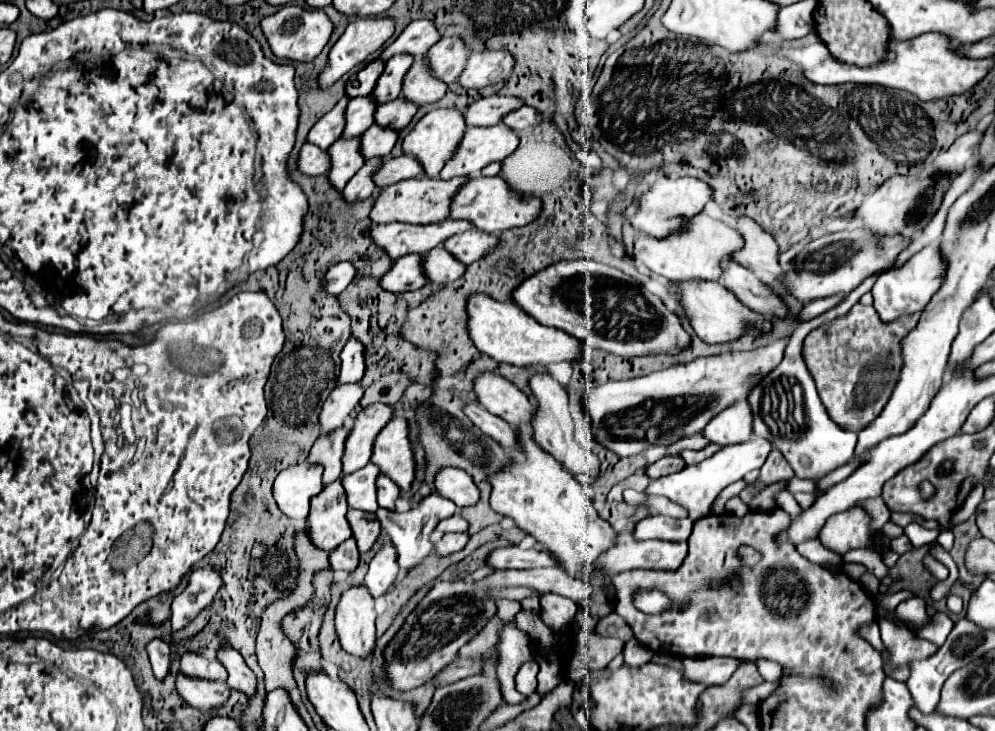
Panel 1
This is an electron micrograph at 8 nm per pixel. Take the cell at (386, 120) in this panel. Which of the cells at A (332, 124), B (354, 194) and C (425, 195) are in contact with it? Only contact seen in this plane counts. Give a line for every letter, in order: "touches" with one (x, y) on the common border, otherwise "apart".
A: apart
B: apart
C: apart

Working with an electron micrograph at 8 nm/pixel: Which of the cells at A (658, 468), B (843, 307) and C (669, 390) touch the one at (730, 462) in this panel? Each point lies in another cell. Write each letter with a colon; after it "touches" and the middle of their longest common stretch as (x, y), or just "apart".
A: touches (669, 473)
B: touches (764, 438)
C: apart

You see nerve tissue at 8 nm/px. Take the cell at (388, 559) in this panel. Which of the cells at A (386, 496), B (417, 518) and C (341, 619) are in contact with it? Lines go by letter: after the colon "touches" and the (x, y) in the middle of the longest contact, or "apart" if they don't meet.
A: apart
B: touches (395, 552)
C: touches (368, 591)

